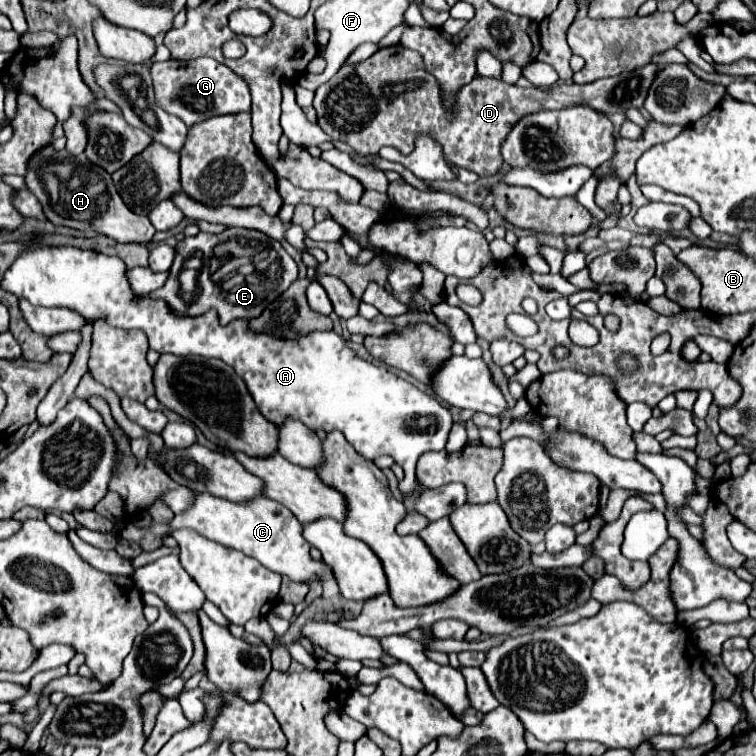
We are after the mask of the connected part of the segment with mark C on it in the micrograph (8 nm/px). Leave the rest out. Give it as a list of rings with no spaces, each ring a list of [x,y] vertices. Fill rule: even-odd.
[[[198,493],[192,505],[174,517],[172,529],[180,527],[198,529],[200,535],[230,549],[238,549],[248,557],[258,559],[266,569],[288,575],[292,581],[310,581],[312,575],[326,575],[332,579],[332,571],[310,557],[310,545],[304,541],[302,525],[296,521],[292,511],[262,495],[250,501],[232,503],[226,499],[216,499],[210,493]]]

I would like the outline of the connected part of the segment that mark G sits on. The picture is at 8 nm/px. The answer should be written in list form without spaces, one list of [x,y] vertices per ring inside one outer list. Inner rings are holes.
[[[200,57],[192,61],[170,59],[152,65],[152,71],[154,71],[156,103],[164,111],[180,117],[188,127],[214,115],[250,111],[250,93],[248,85],[244,85],[244,79],[238,79],[236,73],[232,73],[226,65],[210,57]]]

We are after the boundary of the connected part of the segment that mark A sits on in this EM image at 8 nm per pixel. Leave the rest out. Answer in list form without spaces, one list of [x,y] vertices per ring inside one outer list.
[[[20,235],[16,239],[24,245],[24,251],[10,265],[2,279],[2,287],[6,291],[16,293],[18,299],[28,299],[32,305],[42,307],[68,307],[76,309],[84,319],[92,317],[92,321],[106,317],[110,325],[124,329],[144,329],[148,335],[148,343],[158,353],[172,355],[202,355],[216,357],[230,365],[248,385],[254,401],[258,403],[260,413],[268,417],[274,425],[280,425],[286,417],[298,419],[310,429],[324,429],[326,433],[332,429],[340,429],[344,437],[362,453],[372,459],[378,455],[392,457],[402,469],[404,479],[400,481],[400,493],[406,499],[416,489],[416,461],[426,451],[442,451],[448,441],[448,433],[452,429],[452,415],[446,407],[442,407],[432,395],[420,391],[412,383],[400,379],[394,371],[384,363],[374,364],[356,357],[352,349],[346,347],[346,339],[334,333],[308,333],[308,337],[298,337],[296,341],[280,341],[266,333],[252,333],[248,329],[248,321],[232,321],[232,325],[222,327],[218,323],[216,313],[206,313],[200,317],[178,317],[166,309],[162,301],[154,301],[150,297],[134,299],[126,281],[126,265],[118,257],[110,257],[96,251],[86,251],[78,247],[50,247],[38,243],[38,235]]]

